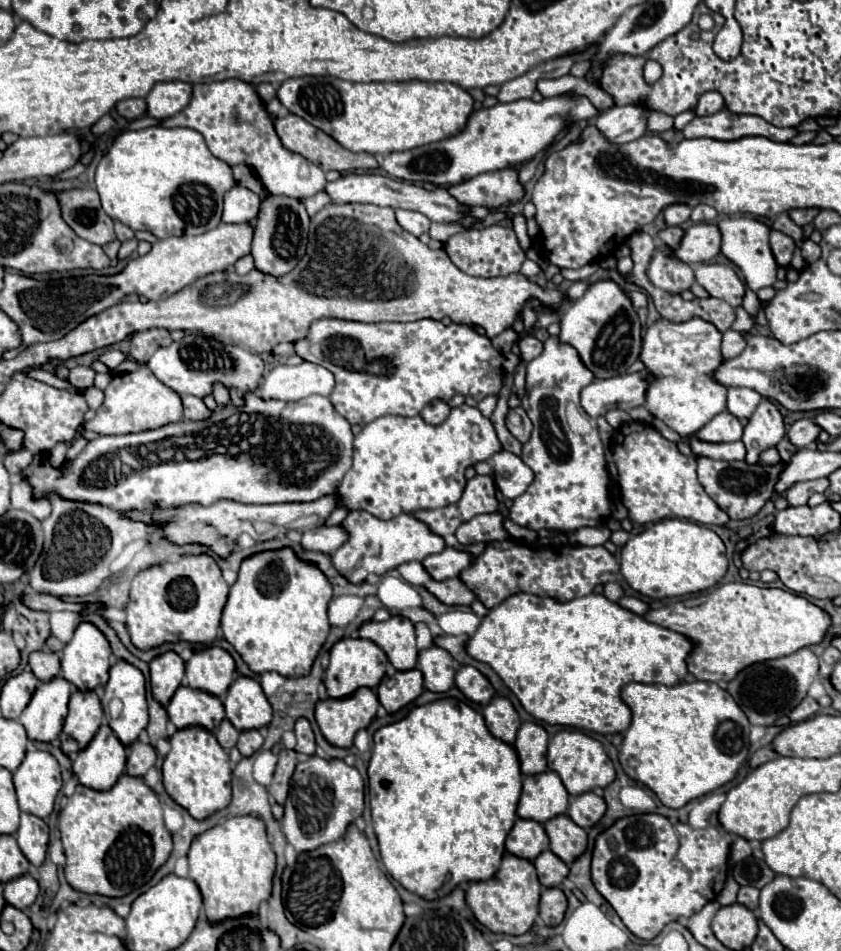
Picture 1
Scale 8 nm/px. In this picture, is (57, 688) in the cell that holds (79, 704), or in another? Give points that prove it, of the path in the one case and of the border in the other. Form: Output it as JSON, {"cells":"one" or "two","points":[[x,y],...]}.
{"cells":"two","points":[[57,741],[60,736],[60,733],[62,732],[62,727],[64,721],[66,720],[67,712],[69,711],[69,700],[72,696],[74,689]]}

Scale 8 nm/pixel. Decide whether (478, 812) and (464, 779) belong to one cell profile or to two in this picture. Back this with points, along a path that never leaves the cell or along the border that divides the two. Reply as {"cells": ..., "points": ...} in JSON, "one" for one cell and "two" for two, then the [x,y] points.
{"cells":"one","points":[[470,796]]}

